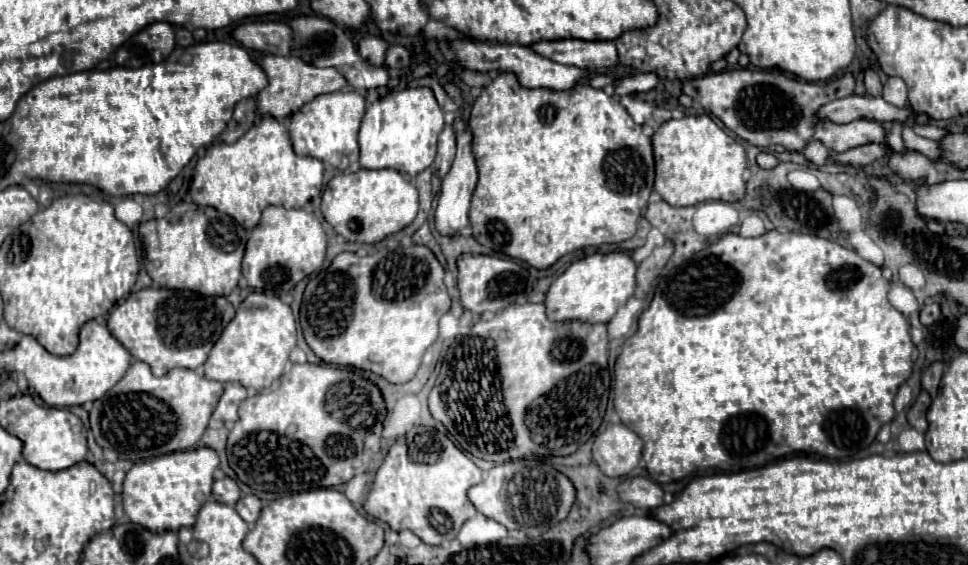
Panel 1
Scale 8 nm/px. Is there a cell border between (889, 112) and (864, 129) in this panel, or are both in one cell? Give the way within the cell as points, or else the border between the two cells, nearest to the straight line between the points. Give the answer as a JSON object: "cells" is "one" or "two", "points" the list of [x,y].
{"cells":"two","points":[[820,120],[830,119],[836,124],[849,124],[854,120],[867,118],[884,125]]}

